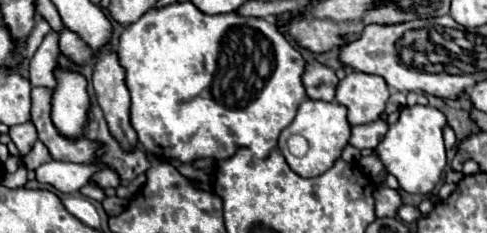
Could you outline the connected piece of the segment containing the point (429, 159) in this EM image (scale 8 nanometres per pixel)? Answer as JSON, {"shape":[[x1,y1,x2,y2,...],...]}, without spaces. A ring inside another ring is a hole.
{"shape":[[405,106,401,110,401,118,397,124,389,126,385,140,377,146,377,154,389,174,399,180,399,186,411,194,431,194,439,184,443,168,447,164,445,158,445,142,443,130,447,126,447,118,441,110,431,106]]}

